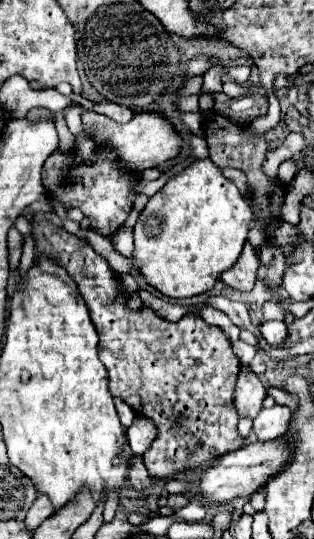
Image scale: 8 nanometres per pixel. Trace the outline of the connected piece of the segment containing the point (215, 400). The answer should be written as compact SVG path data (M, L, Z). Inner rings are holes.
M49 220L31 222L31 238L33 238L33 242L35 242L35 264L39 262L41 256L47 256L49 260L53 260L53 262L57 262L59 266L63 266L63 268L69 272L69 276L77 282L77 288L79 288L79 292L81 292L81 296L83 296L83 300L85 300L85 304L87 304L87 308L89 308L91 320L93 320L95 330L97 330L97 334L99 334L99 358L101 358L101 362L105 364L107 374L109 374L109 392L111 392L113 396L119 396L123 402L127 402L127 404L133 408L133 412L135 412L137 416L145 416L145 418L149 418L149 420L155 422L159 434L157 434L157 438L153 440L153 444L149 446L149 450L143 454L143 462L145 462L147 472L149 472L151 478L165 480L165 478L173 478L177 472L179 472L179 474L185 474L187 470L199 468L201 464L207 464L207 462L211 462L211 460L215 460L215 458L219 458L219 456L223 456L223 454L227 454L227 452L231 452L231 450L237 450L237 448L241 448L241 446L245 444L245 440L241 438L241 434L239 434L239 430L237 430L239 414L237 414L237 410L233 408L233 392L235 392L235 382L237 382L237 376L239 376L239 370L241 370L241 362L239 362L239 358L235 356L235 352L231 350L231 342L227 340L227 336L223 334L223 330L221 330L219 326L209 326L209 324L205 324L205 320L203 320L201 316L195 318L193 314L187 314L187 316L183 316L183 318L177 320L177 322L169 322L169 320L157 316L157 314L155 314L151 308L147 308L147 306L141 306L139 310L131 310L131 308L127 306L127 296L125 296L125 290L123 290L123 286L121 286L121 278L117 276L115 270L111 270L109 262L107 262L103 256L99 256L83 238L79 238L79 236L67 232L65 228L53 226Z

